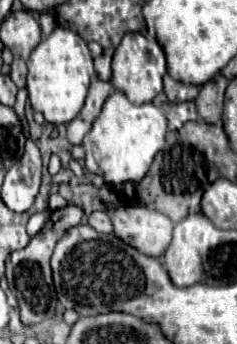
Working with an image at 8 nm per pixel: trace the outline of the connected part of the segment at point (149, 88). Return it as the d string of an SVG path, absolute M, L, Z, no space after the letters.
M125 34L113 56L113 78L111 84L123 92L133 104L151 102L163 90L165 74L165 56L161 46L154 39L147 39L143 34Z

